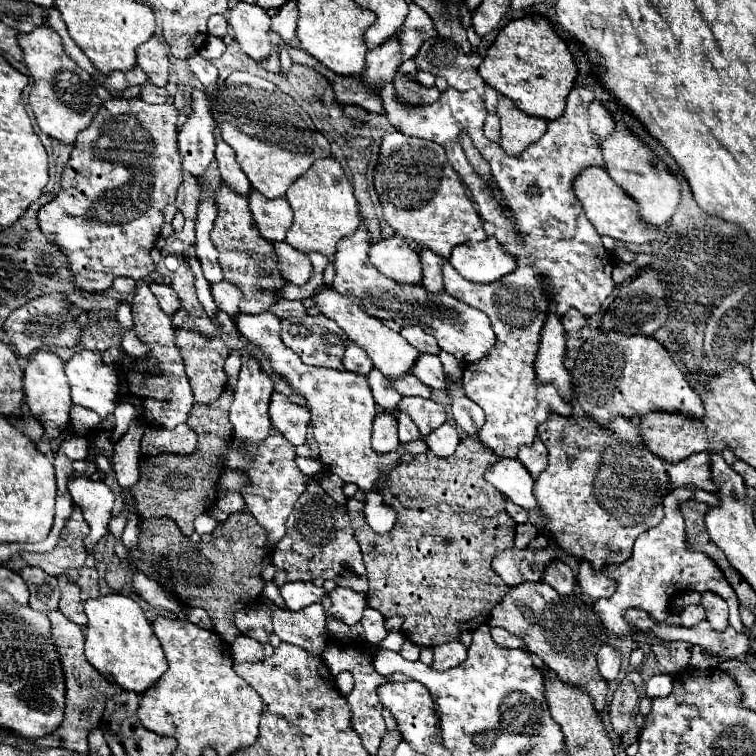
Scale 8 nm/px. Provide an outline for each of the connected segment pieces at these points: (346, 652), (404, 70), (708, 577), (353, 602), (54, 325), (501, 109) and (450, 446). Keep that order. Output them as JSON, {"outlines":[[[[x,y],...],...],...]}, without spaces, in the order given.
{"outlines":[[[[329,643],[323,651],[323,657],[325,657],[325,663],[327,663],[328,669],[331,671],[333,676],[336,676],[341,671],[351,671],[353,673],[353,679],[355,679],[355,687],[353,691],[345,697],[349,707],[351,707],[351,729],[359,735],[359,739],[363,741],[363,747],[367,749],[369,755],[375,755],[377,749],[379,749],[379,743],[383,739],[383,735],[387,733],[385,729],[385,721],[383,721],[383,707],[377,699],[377,685],[385,683],[387,679],[383,675],[377,675],[373,671],[373,665],[371,665],[371,655],[367,651],[361,651],[365,649],[363,645],[359,643],[349,643],[349,645],[341,645],[341,643]]],[[[405,61],[397,75],[395,75],[395,91],[397,91],[397,99],[401,99],[401,103],[407,103],[407,105],[429,105],[429,103],[435,103],[439,99],[439,91],[433,87],[433,89],[425,89],[423,85],[417,83],[415,79],[415,73],[417,73],[417,67],[413,61]]],[[[695,487],[673,489],[663,501],[665,519],[659,525],[645,531],[635,541],[635,551],[627,561],[619,563],[619,565],[611,565],[605,569],[605,575],[617,583],[617,589],[609,599],[597,599],[593,603],[593,609],[597,613],[597,617],[603,621],[609,635],[625,637],[625,635],[637,635],[639,633],[625,619],[625,613],[629,609],[641,609],[641,611],[649,613],[657,625],[661,625],[669,617],[671,597],[681,595],[681,593],[689,593],[689,591],[701,591],[701,593],[711,591],[711,593],[717,593],[719,597],[723,597],[729,605],[731,627],[735,631],[745,631],[745,627],[739,619],[737,595],[735,595],[733,587],[729,585],[729,581],[725,579],[723,571],[705,553],[689,553],[685,549],[685,523],[683,523],[681,511],[679,511],[679,503],[683,503],[687,499],[697,499],[697,501],[705,501],[707,505],[717,505],[717,495],[713,495],[713,493],[695,491]]],[[[335,587],[331,593],[331,609],[329,609],[329,617],[343,621],[347,625],[355,625],[361,621],[363,609],[367,605],[367,597],[361,593],[355,593],[353,589],[347,587]]],[[[45,295],[25,303],[17,311],[11,311],[11,315],[3,323],[3,329],[9,343],[23,357],[29,357],[31,351],[47,349],[51,345],[73,347],[75,343],[79,343],[79,335],[81,335],[81,327],[77,325],[73,313],[69,311],[65,295]]],[[[499,95],[497,115],[501,119],[499,145],[511,157],[521,155],[521,151],[525,151],[525,147],[535,143],[547,129],[545,119],[525,115],[507,97],[501,97],[501,95]]],[[[443,423],[441,427],[437,427],[435,431],[431,431],[431,435],[425,439],[425,443],[429,445],[431,453],[439,455],[439,457],[449,457],[453,455],[455,447],[459,445],[459,433],[455,427],[451,427],[449,423]]]]}

